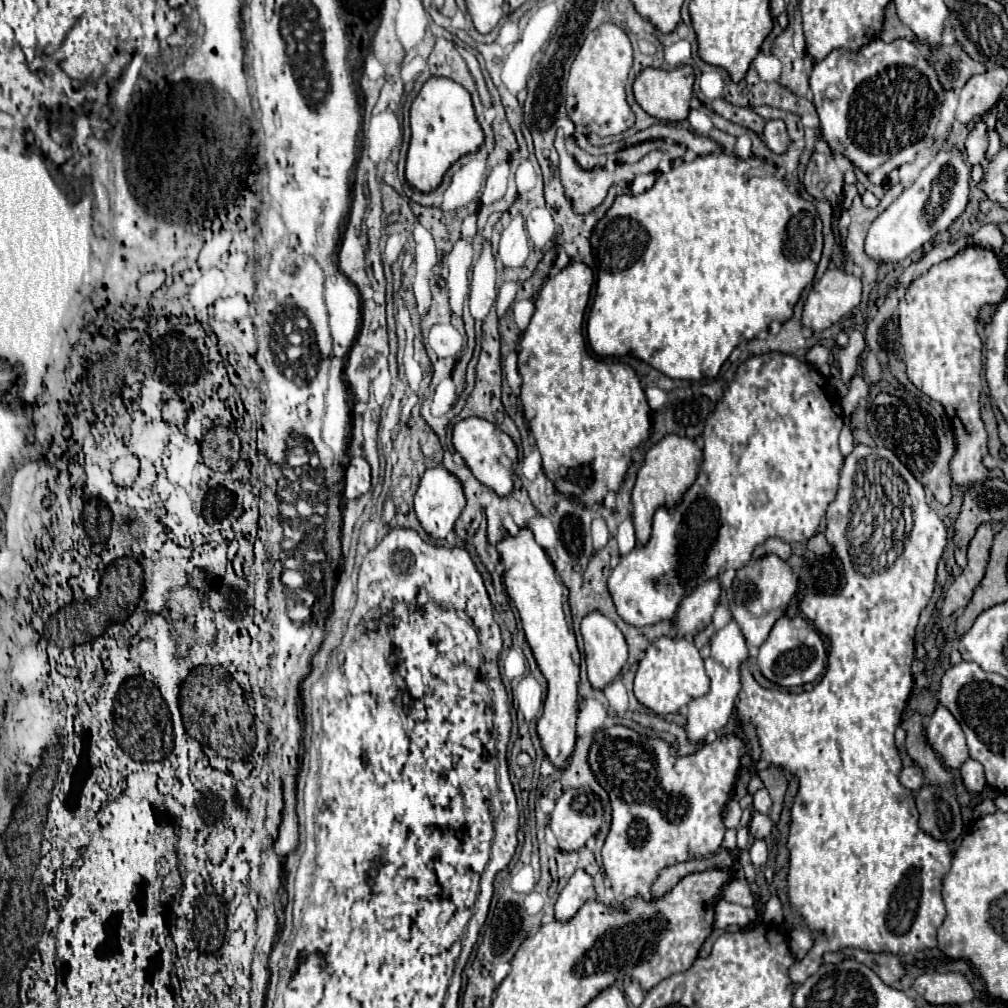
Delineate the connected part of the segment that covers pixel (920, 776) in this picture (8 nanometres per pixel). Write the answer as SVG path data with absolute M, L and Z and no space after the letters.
M910 766L910 768L904 768L902 774L900 774L900 782L910 788L912 792L918 792L922 786L924 786L924 772L920 766Z

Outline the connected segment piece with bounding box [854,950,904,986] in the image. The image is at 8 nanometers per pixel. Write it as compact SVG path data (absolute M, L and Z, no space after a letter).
M854 950L854 954L858 952L856 960L866 964L868 968L872 968L878 978L884 984L894 984L900 980L900 976L904 974L904 966L900 962L898 956L888 956L888 954L872 954L872 952L862 952L862 950Z

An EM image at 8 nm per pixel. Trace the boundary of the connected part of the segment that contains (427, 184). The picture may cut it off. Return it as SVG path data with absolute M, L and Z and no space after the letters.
M430 78L410 108L410 148L406 158L406 180L420 192L440 186L448 168L462 156L478 152L484 144L484 130L476 120L472 98L466 88L450 78Z

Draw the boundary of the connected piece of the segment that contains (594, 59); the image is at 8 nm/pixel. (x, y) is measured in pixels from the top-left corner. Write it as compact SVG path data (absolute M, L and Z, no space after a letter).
M602 24L592 30L570 68L566 112L576 126L586 126L598 136L616 136L634 126L634 112L626 100L626 80L632 68L632 44L616 24Z

